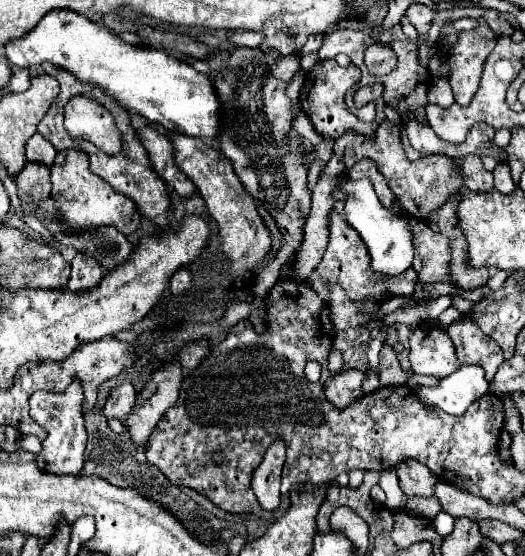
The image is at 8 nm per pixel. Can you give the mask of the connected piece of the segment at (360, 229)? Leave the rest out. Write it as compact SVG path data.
M346 174L346 176L338 176L336 186L346 196L346 200L344 200L346 222L360 234L360 238L364 240L364 244L368 248L368 254L372 260L370 268L374 268L374 272L378 272L380 276L386 276L386 278L398 276L404 270L408 270L412 264L412 256L414 256L410 224L406 220L402 220L400 216L394 216L390 210L386 210L380 204L370 180L366 180L366 178L354 180L354 178L348 178L348 174Z

